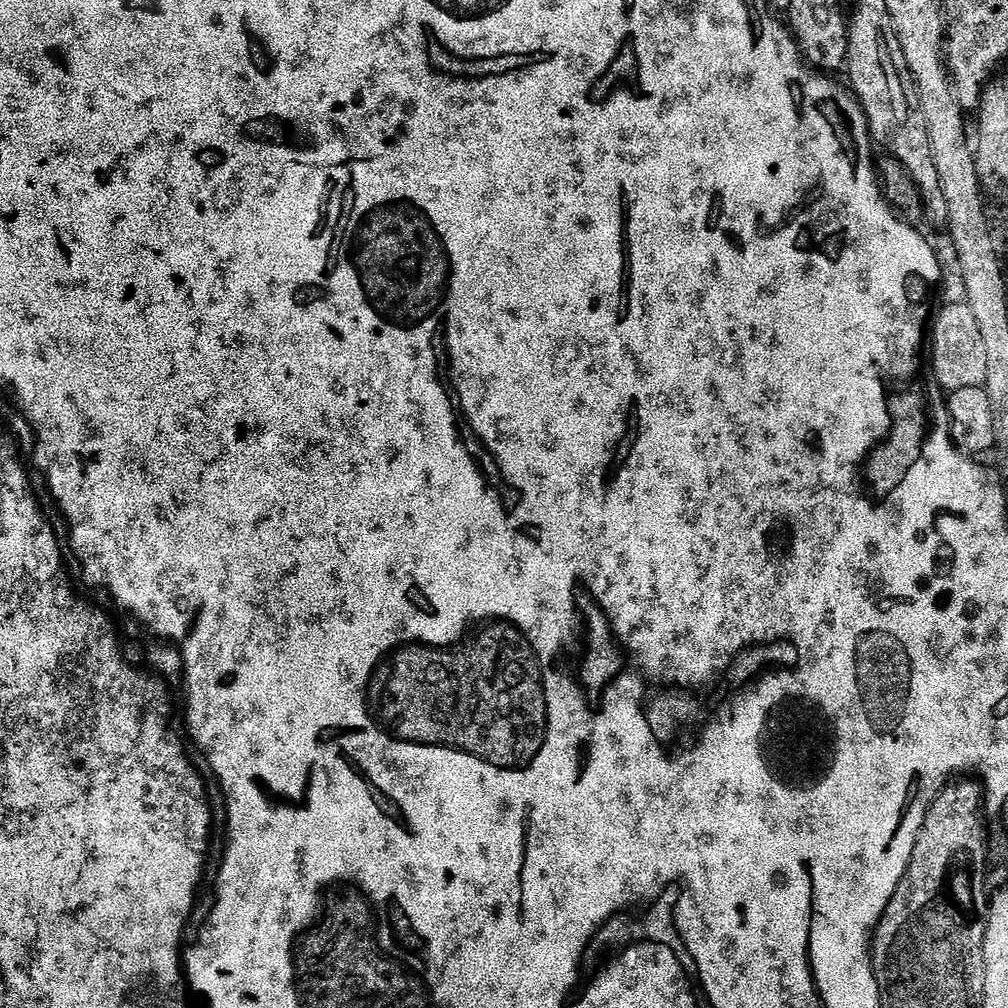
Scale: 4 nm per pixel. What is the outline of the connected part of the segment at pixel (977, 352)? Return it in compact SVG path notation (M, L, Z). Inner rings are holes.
M967 302L948 304L940 313L935 313L930 324L930 348L932 344L932 372L938 383L944 387L945 393L954 390L966 390L966 386L984 387L986 382L986 346L982 343L982 330L978 330L978 322L974 318L974 310L970 310Z

